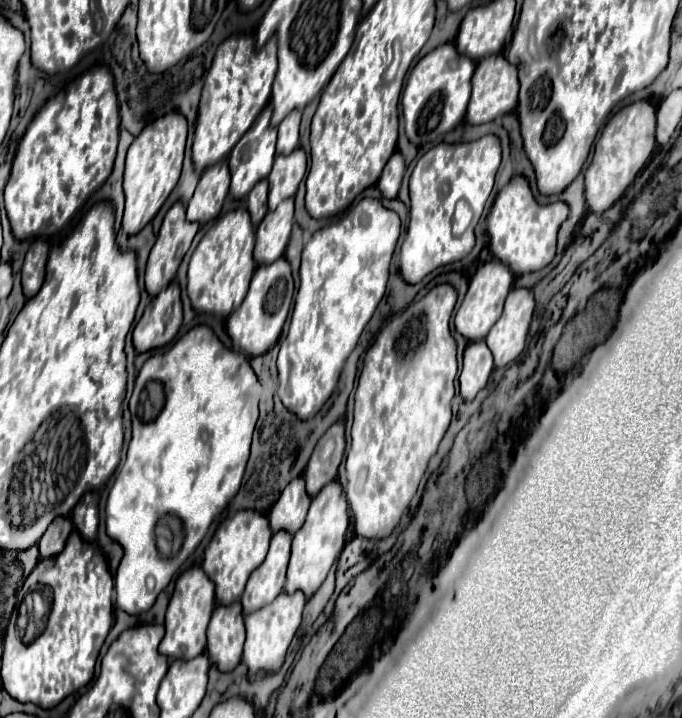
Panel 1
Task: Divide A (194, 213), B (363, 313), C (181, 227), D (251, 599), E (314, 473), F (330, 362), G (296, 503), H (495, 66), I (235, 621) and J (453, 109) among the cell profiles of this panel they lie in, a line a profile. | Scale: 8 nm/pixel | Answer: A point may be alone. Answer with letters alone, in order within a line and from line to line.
A
B F
C
D
E
G
H
I
J

